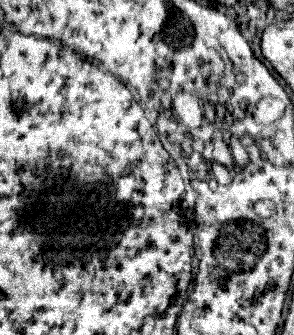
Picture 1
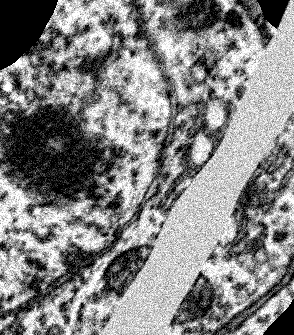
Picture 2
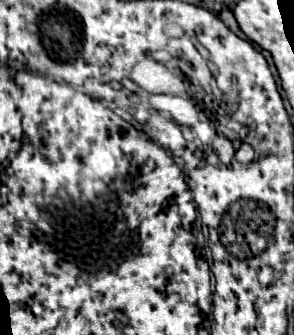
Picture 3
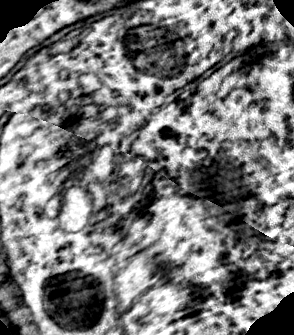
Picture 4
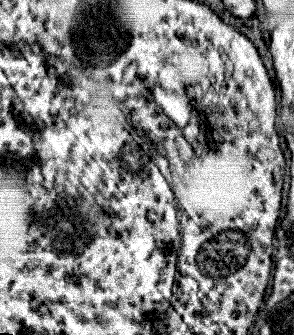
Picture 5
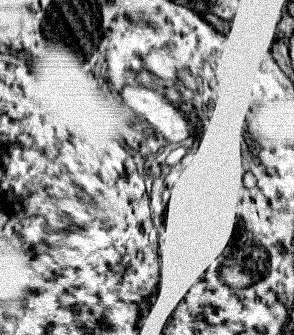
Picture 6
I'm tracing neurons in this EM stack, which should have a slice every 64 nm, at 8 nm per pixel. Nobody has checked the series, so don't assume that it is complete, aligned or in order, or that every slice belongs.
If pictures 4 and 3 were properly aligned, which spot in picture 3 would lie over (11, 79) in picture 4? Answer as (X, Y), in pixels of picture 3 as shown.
(275, 93)

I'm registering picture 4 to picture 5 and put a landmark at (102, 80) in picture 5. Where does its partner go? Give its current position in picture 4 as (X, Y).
(115, 267)

